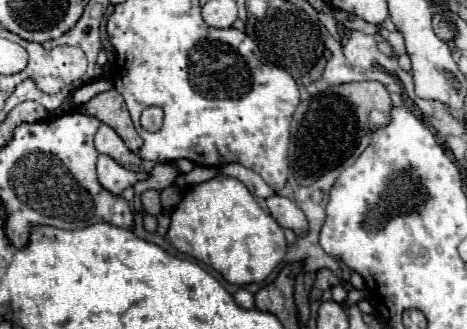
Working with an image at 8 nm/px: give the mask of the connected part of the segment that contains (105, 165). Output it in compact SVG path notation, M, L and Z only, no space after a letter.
M99 154L97 176L99 176L101 186L107 188L113 194L121 194L125 188L135 186L137 182L145 182L149 178L147 172L129 172L129 170L125 170L111 156L105 156L105 154Z

